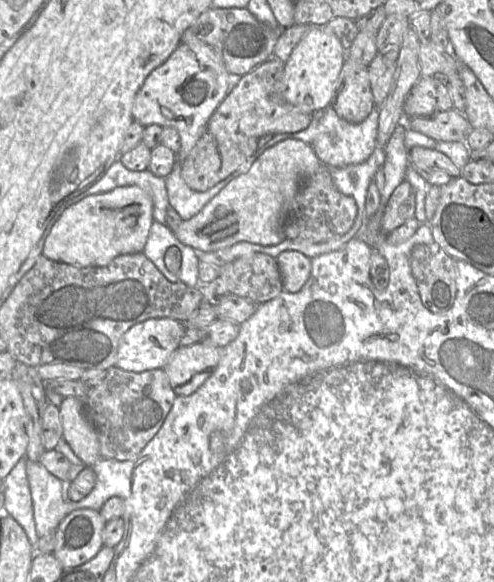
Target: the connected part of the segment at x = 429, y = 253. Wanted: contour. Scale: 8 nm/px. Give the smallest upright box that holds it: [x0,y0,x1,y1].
[410,242,456,313]

